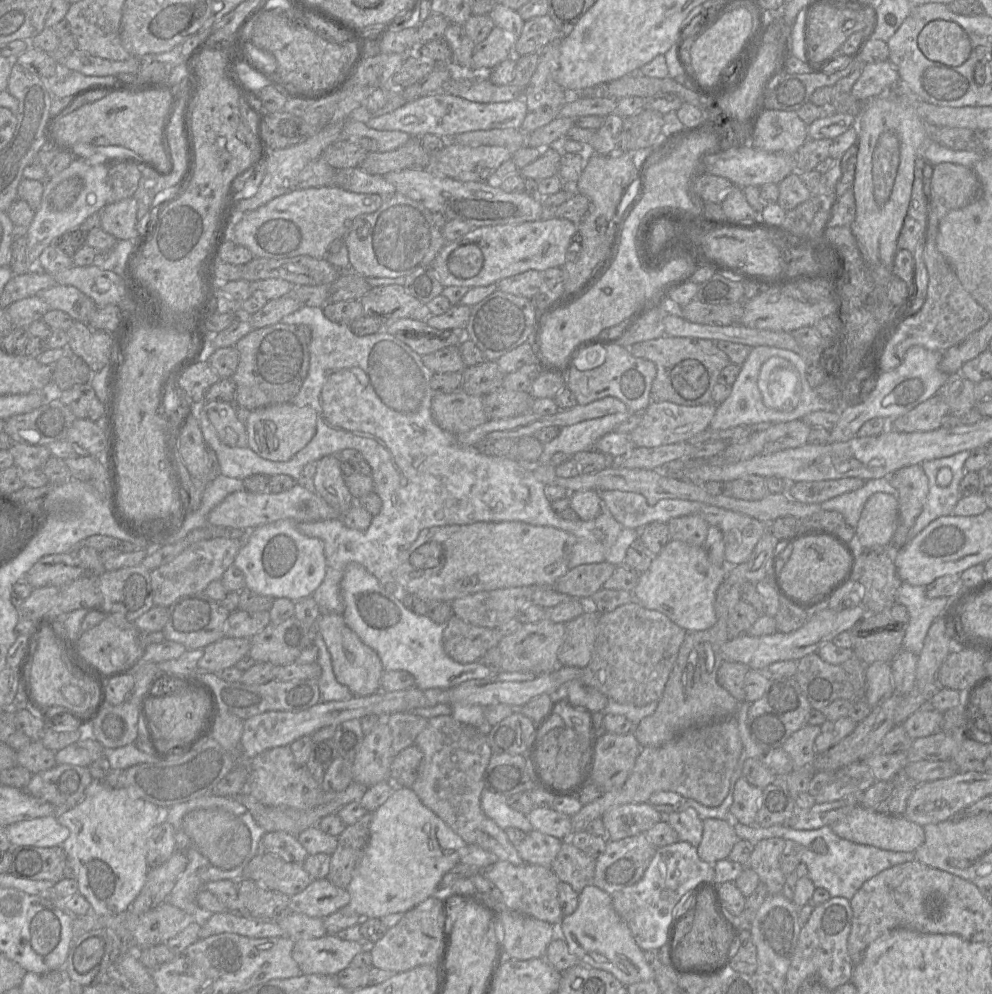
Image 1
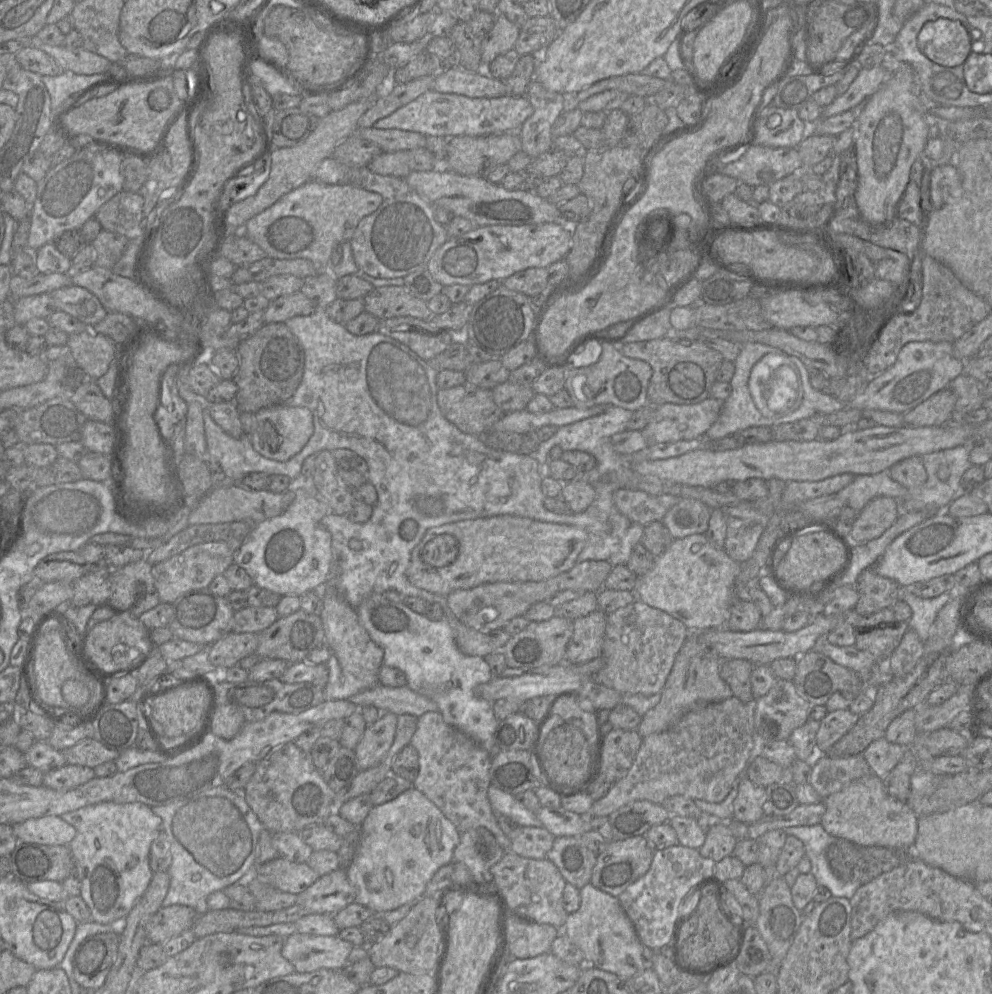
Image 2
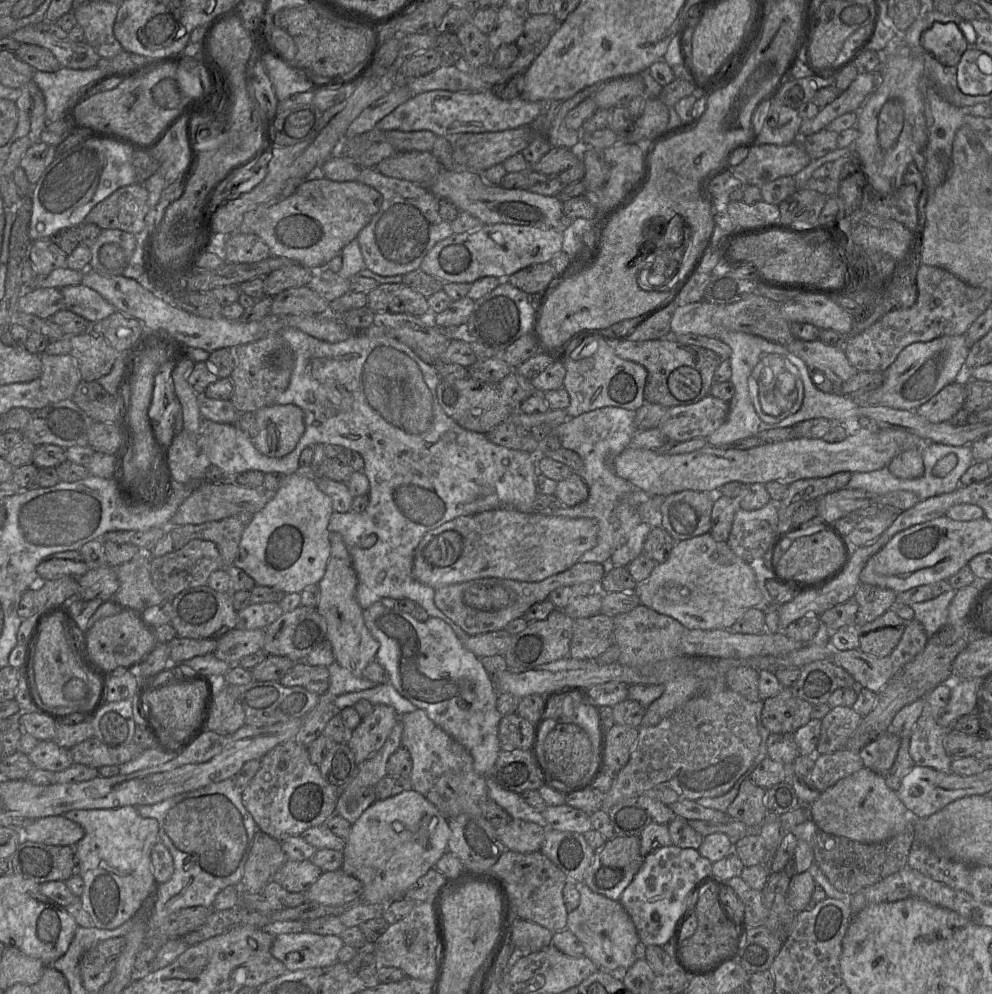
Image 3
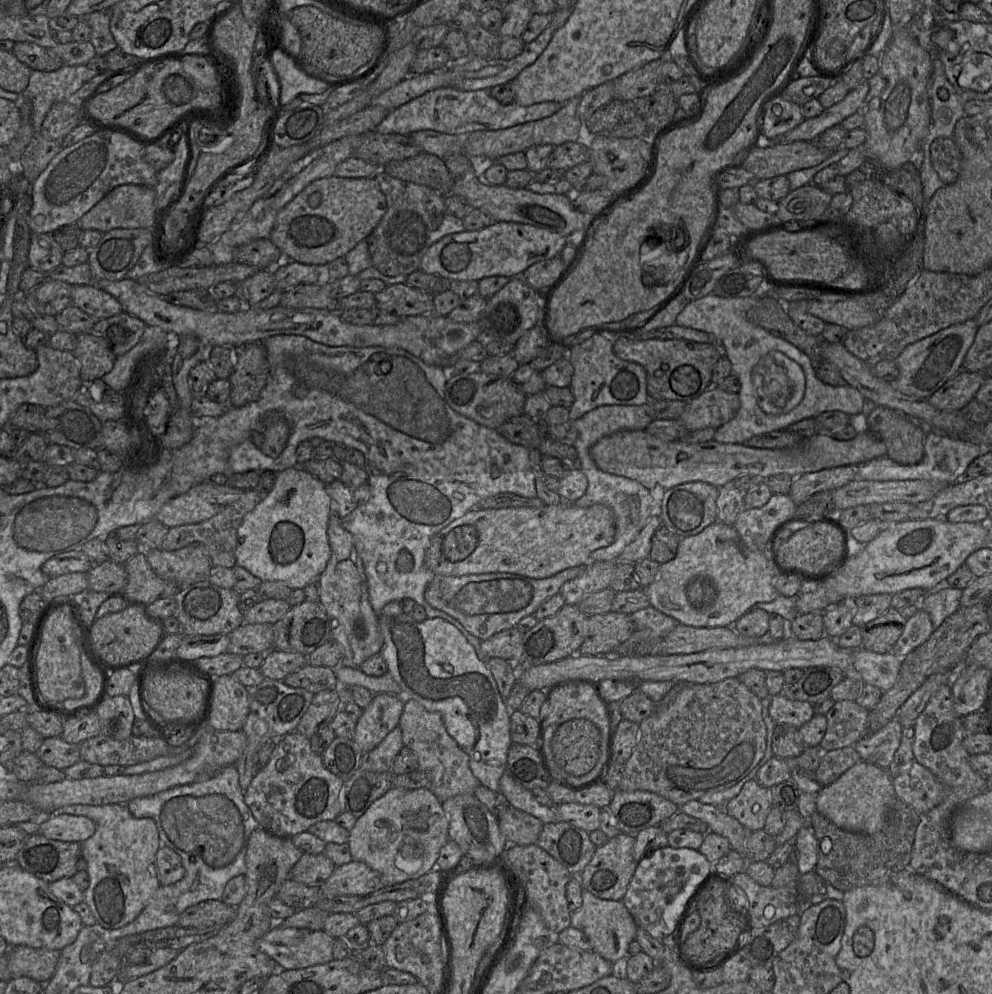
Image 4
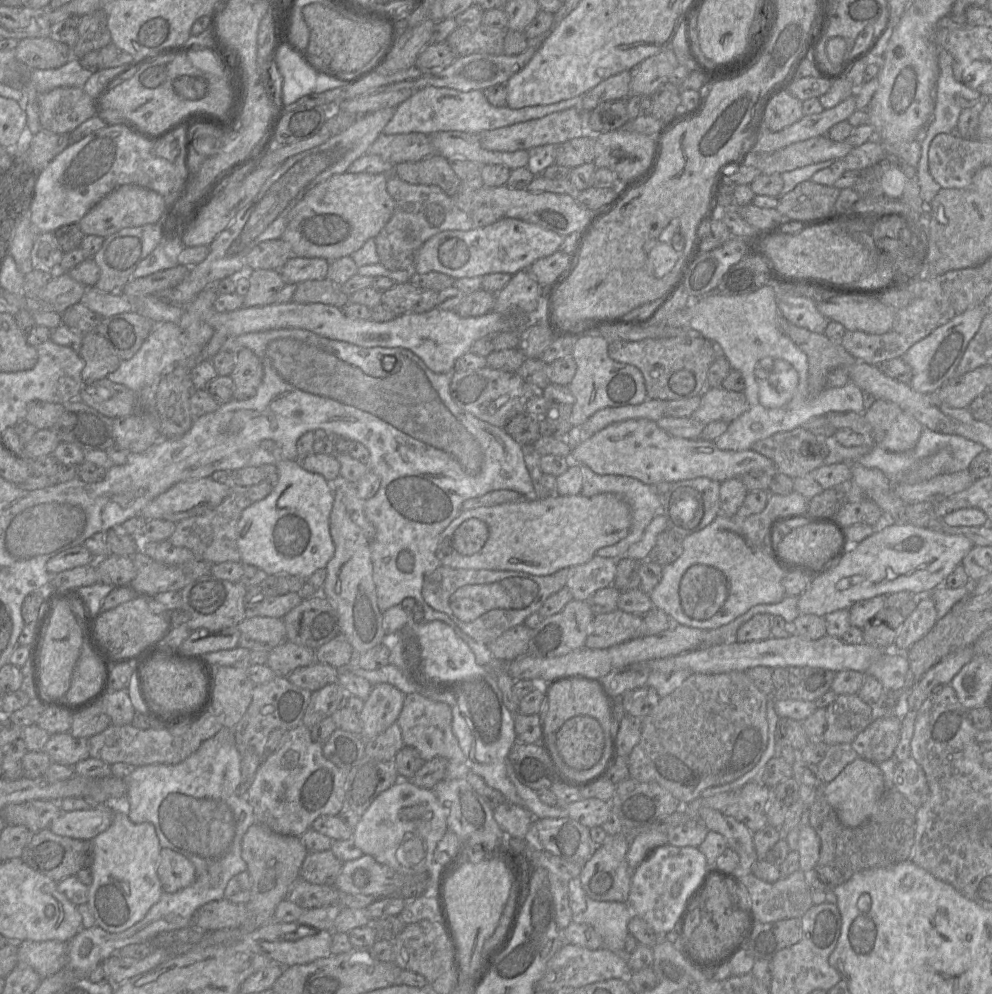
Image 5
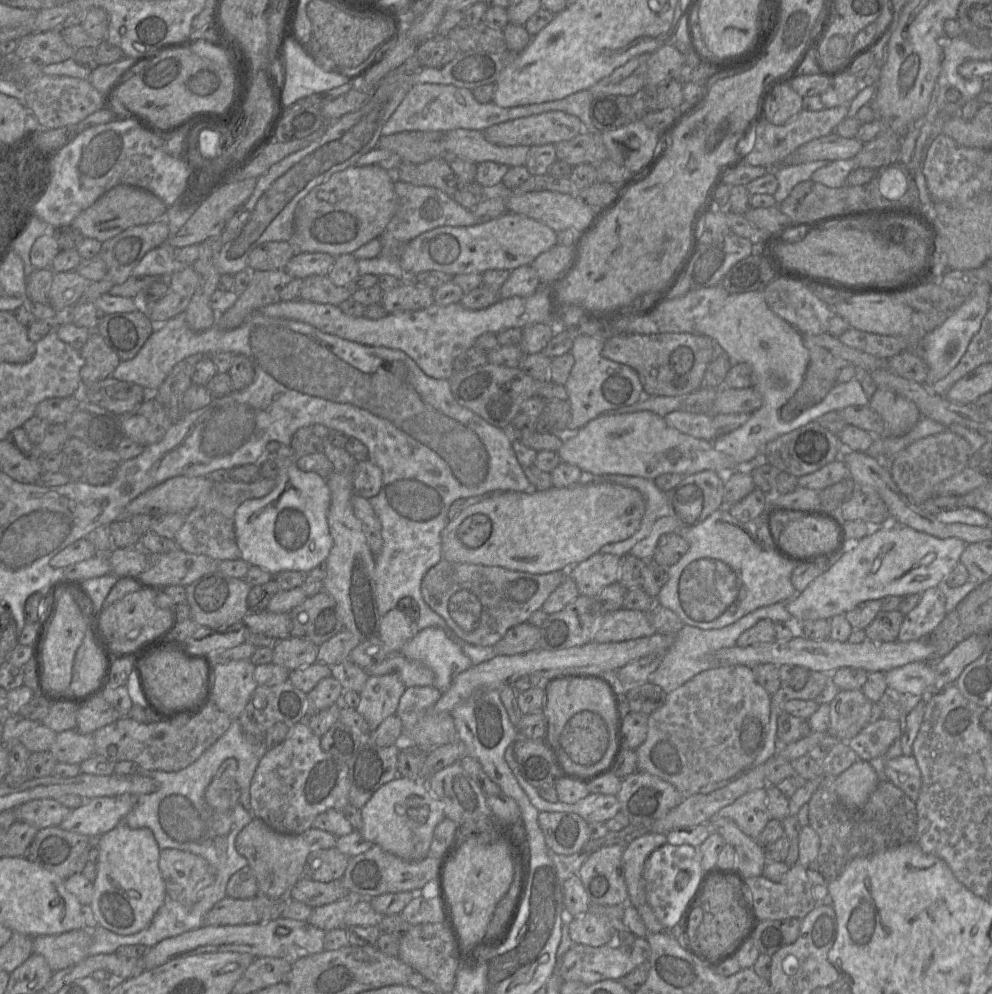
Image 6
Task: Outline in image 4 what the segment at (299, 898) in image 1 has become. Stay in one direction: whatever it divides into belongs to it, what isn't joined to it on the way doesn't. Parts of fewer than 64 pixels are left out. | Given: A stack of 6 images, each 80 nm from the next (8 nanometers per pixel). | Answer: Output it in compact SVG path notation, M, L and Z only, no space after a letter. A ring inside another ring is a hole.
M352 860L336 866L331 876L320 886L324 898L363 896L382 888L381 876L365 863Z

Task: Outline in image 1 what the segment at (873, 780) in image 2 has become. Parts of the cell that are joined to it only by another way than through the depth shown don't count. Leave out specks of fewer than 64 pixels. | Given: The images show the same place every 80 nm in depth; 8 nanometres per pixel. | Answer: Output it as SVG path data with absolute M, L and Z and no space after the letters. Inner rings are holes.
M856 809L830 826L843 839L895 852L915 853L925 841L925 833L922 826L908 820L905 816L893 817L875 810Z

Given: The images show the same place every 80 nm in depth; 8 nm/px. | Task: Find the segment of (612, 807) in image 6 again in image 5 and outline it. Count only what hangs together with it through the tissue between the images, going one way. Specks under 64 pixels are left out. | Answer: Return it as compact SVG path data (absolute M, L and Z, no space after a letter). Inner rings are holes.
M582 798L568 804L568 817L591 828L601 826L611 813L611 803L598 798Z

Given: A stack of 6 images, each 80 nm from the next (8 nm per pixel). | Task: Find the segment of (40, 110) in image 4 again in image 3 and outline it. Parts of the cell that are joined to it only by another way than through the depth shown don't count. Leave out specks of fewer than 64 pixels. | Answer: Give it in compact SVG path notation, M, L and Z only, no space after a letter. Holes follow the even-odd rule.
M61 67L56 72L35 71L32 81L42 91L46 124L62 118L71 98L82 88L105 76L96 67L76 70Z

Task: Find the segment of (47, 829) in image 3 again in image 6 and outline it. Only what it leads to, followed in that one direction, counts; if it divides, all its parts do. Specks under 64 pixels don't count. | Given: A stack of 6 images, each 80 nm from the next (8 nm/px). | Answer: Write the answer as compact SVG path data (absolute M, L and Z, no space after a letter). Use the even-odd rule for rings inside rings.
M121 795L85 800L80 807L70 812L59 827L70 832L87 835L90 838L99 838L124 821L127 814L133 809L136 797Z

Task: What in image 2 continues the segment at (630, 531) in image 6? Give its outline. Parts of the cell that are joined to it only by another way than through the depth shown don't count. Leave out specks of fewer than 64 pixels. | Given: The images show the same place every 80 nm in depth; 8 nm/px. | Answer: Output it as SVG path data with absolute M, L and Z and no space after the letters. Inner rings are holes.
M497 515L450 522L428 529L414 547L406 570L409 582L446 597L458 589L484 583L542 581L569 571L587 542L587 533L576 526L543 522L515 515Z

